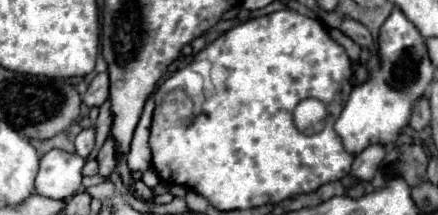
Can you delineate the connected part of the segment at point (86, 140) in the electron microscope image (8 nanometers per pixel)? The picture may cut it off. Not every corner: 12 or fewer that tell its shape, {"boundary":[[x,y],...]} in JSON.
{"boundary":[[94,128],[82,130],[74,146],[78,156],[88,158],[94,148]]}

